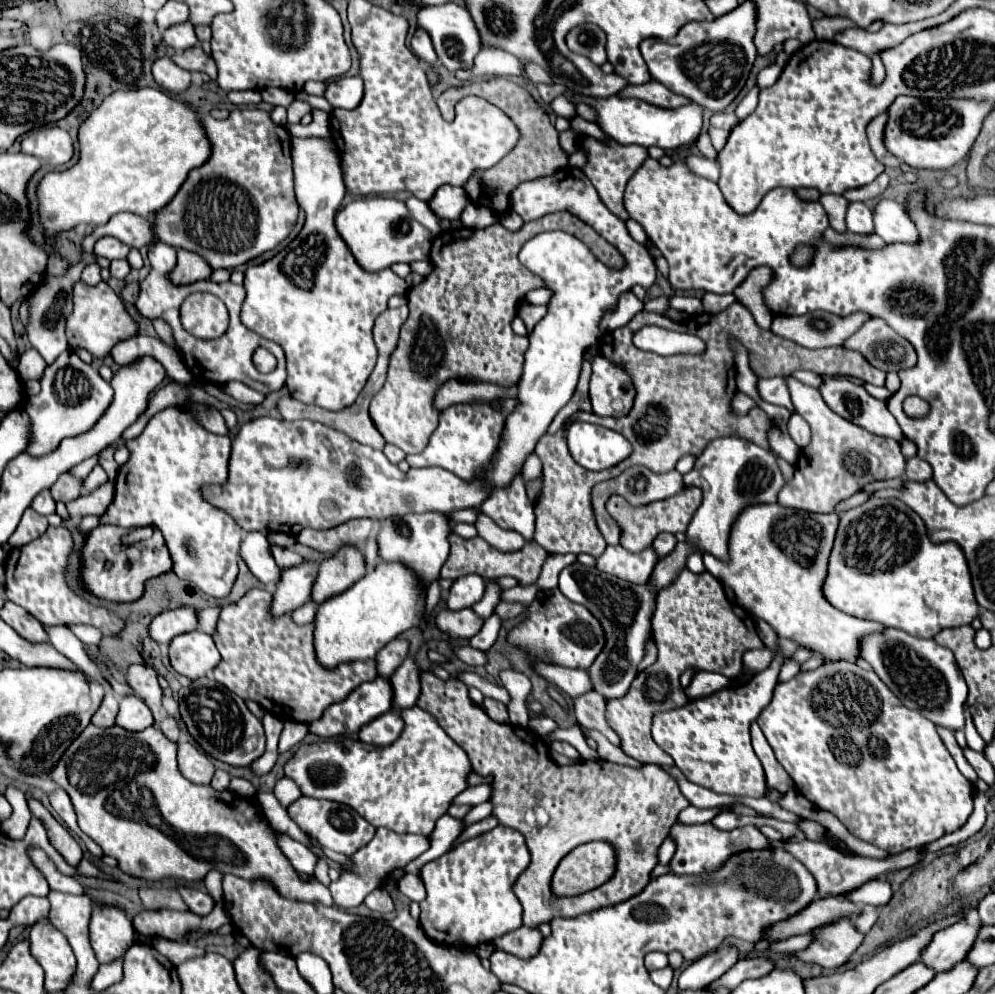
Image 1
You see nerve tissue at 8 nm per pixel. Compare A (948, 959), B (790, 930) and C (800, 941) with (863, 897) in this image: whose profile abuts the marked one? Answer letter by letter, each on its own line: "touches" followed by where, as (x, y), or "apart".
A: apart
B: touches (851, 901)
C: apart

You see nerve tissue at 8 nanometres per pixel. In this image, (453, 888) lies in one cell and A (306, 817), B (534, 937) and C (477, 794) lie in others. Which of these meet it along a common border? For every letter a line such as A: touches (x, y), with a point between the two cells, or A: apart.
A: apart
B: touches (506, 933)
C: apart

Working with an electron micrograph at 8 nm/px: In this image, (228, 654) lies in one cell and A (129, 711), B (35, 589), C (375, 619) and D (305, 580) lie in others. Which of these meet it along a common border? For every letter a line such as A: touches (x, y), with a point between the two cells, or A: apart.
A: apart
B: apart
C: touches (335, 667)
D: touches (269, 607)

